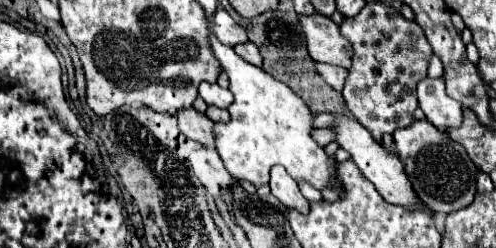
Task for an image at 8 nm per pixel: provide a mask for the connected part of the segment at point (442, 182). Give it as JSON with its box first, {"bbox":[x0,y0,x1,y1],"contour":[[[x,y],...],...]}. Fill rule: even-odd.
{"bbox":[393,120,477,214],"contour":[[[415,120],[411,126],[395,130],[393,140],[397,154],[405,164],[405,172],[413,182],[419,200],[435,214],[451,214],[469,206],[475,198],[477,166],[467,156],[465,148],[453,142],[445,132],[439,132],[427,120]]]}

